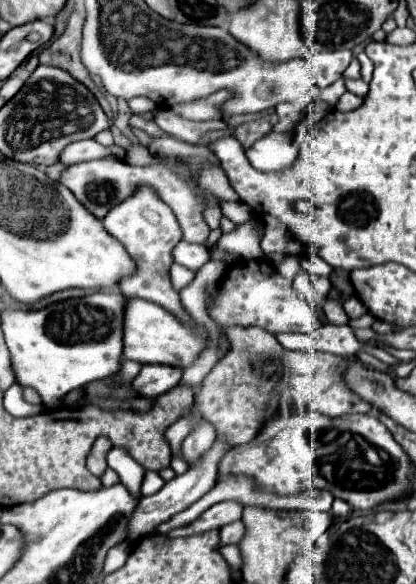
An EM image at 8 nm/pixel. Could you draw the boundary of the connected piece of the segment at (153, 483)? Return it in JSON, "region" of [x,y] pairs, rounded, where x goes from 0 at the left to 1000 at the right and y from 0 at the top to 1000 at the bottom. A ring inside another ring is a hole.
{"region":[[[349,808],[349,822],[339,829],[339,846],[358,849],[358,846],[377,842],[392,829],[397,829],[397,822],[377,808]]]}

